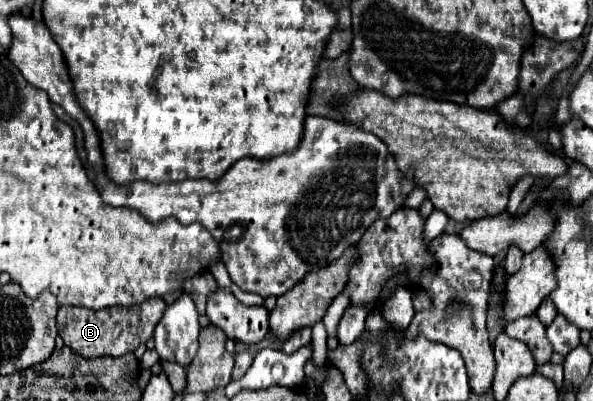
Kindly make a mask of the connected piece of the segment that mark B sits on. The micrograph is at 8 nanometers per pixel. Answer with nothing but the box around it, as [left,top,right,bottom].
[58,298,166,358]

